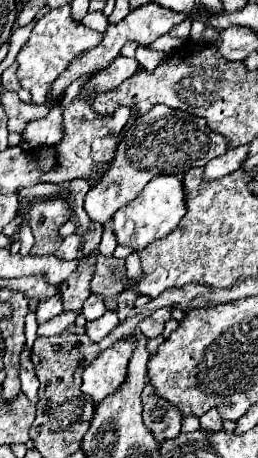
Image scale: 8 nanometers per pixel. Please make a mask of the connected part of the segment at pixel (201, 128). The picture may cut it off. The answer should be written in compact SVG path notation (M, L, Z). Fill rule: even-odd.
M156 105L150 113L138 117L130 129L122 135L116 157L100 179L100 185L92 185L86 195L84 209L92 221L108 223L116 209L128 205L144 185L156 175L178 175L192 167L204 167L210 159L226 153L226 139L208 129L204 119L188 115L180 109L170 109L166 105Z

